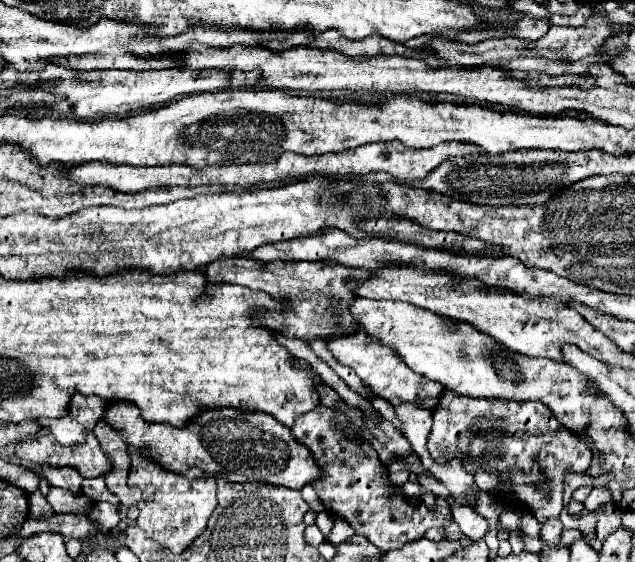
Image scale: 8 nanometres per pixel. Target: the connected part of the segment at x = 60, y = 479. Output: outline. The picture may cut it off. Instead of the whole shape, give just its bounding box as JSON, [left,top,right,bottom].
[43,468,83,492]

